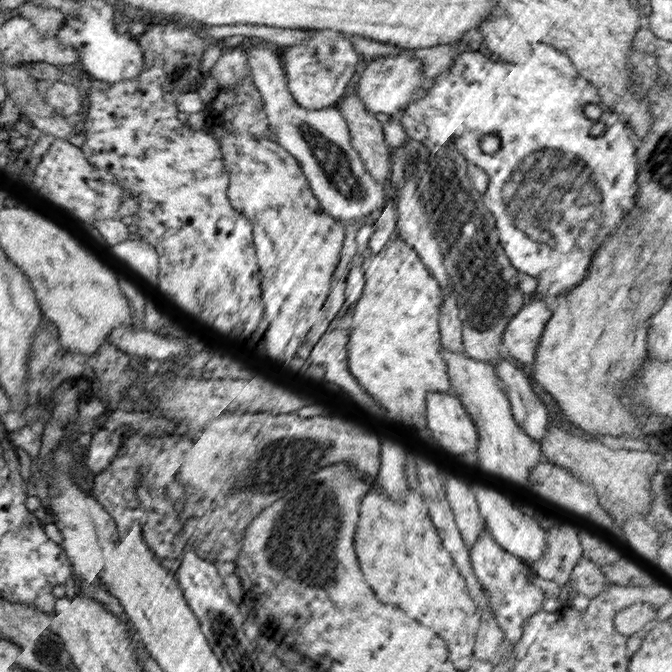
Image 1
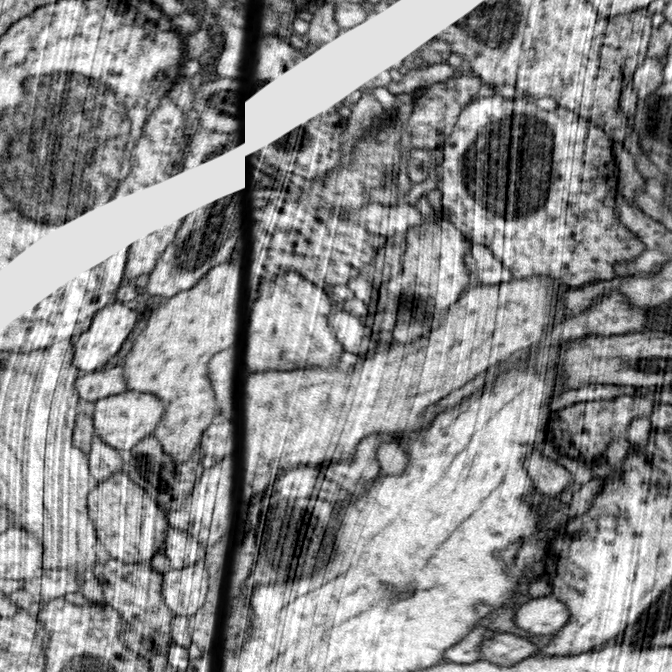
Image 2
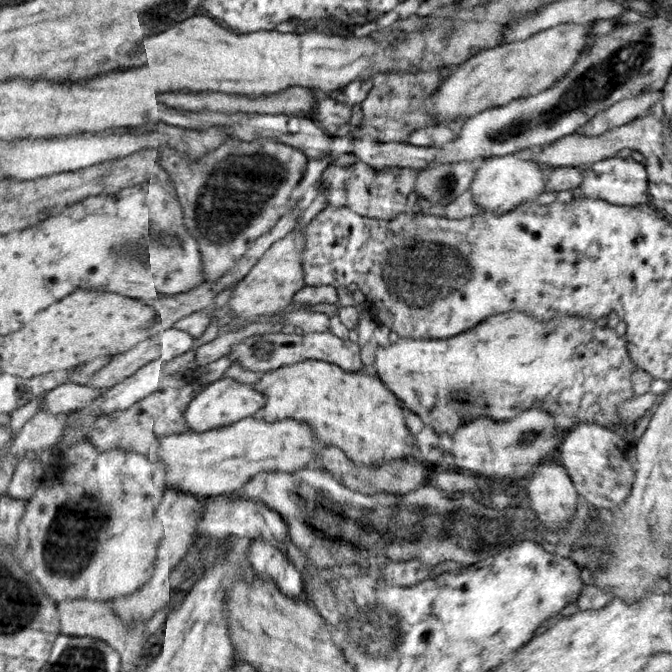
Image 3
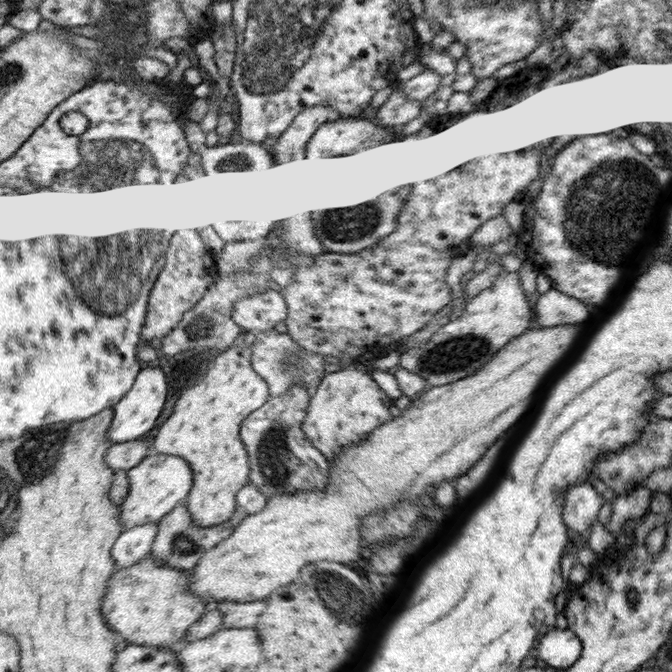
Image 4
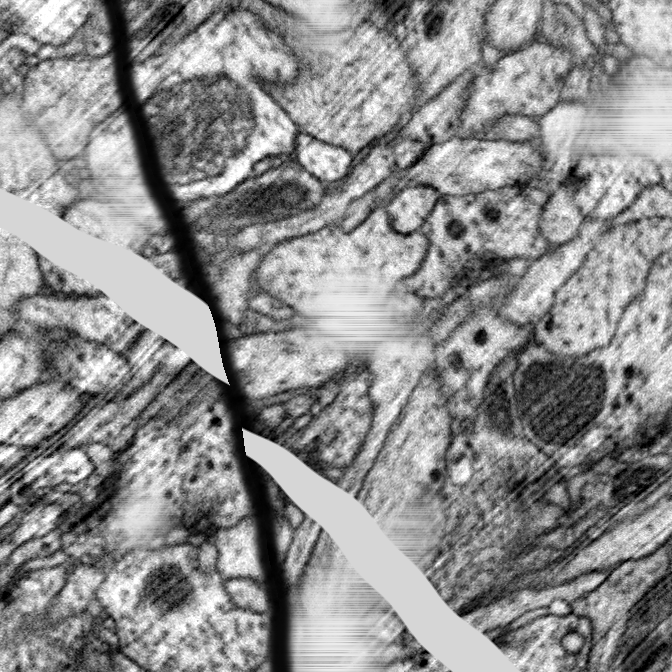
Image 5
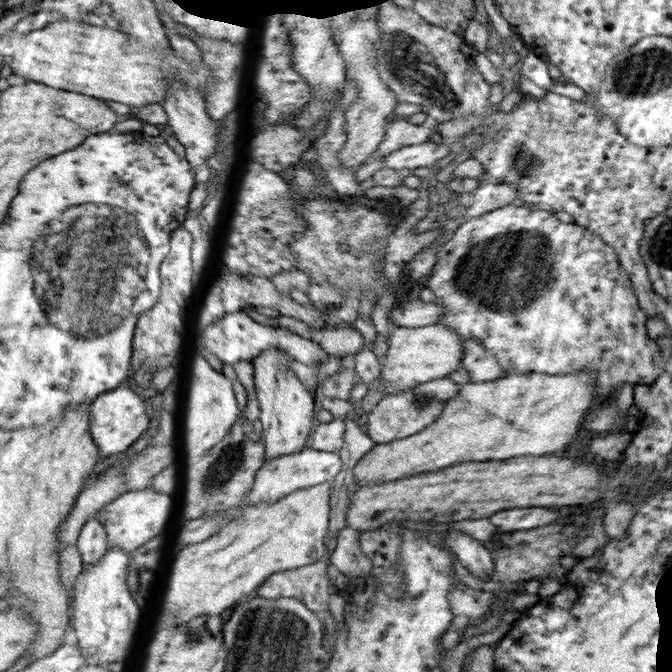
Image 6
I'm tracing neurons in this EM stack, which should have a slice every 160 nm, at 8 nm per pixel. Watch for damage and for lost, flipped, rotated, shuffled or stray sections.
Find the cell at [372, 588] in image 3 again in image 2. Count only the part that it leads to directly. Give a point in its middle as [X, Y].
[6, 201]

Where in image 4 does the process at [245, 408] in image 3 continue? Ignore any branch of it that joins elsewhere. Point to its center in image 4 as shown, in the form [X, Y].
[159, 488]

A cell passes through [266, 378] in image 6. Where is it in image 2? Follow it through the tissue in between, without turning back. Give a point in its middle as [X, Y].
[288, 328]

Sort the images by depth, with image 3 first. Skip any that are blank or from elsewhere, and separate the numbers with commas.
3, 1, 5, 6, 2, 4

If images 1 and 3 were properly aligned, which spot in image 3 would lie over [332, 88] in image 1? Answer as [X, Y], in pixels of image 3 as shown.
[567, 469]

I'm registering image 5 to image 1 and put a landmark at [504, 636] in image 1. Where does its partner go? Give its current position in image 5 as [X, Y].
[646, 191]

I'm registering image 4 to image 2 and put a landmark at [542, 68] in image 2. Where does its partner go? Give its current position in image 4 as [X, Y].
[634, 50]

